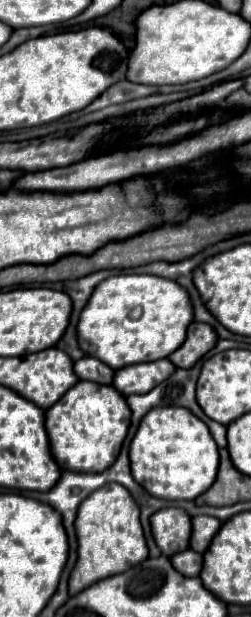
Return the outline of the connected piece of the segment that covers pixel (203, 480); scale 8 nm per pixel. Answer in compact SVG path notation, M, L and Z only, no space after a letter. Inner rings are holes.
M154 408L142 418L130 444L132 476L156 498L194 500L216 480L218 446L208 426L186 408Z

